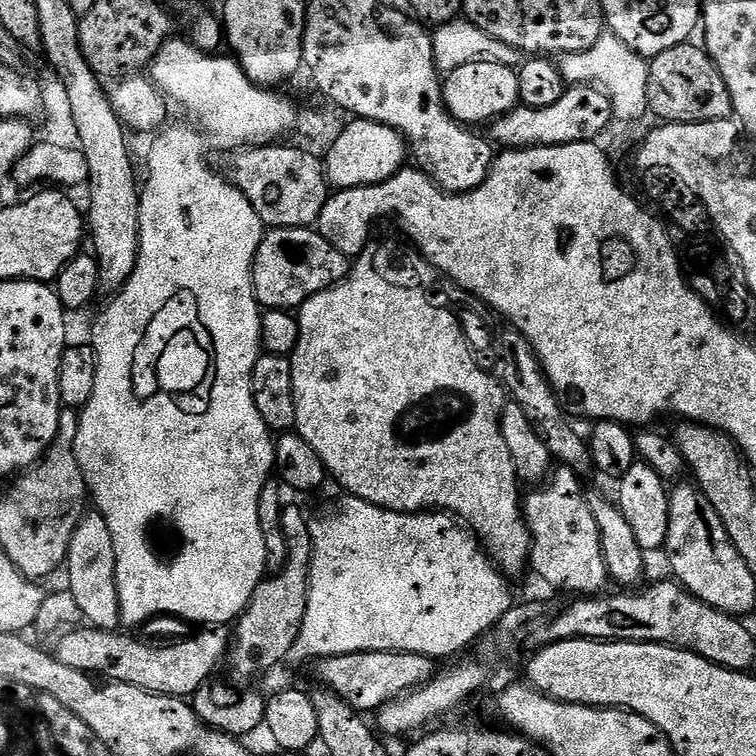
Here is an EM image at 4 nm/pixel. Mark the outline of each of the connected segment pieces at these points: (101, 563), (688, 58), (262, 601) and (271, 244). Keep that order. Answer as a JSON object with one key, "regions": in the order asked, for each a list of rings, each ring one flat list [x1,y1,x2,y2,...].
{"regions":[[[92,510,81,517,68,547,67,591,72,593,74,602,78,602,81,617,91,627,101,628,104,632,115,632,121,627,120,599,118,598,118,582,116,581,116,555,114,554,114,538,110,534,110,526,106,526,106,518]],[[699,43,679,44,651,57,648,66,648,110,655,119,670,124,714,122,733,115,730,90,714,66,707,51]],[[285,507,280,531,286,549,284,565,275,574,261,580,247,608,235,621,234,631,230,636,226,668,228,664,228,676,232,679,233,686,240,692,246,691,259,678,260,672,291,657,292,647,298,638,306,614,308,569,314,564,309,517,304,517,304,512,300,508]],[[315,227,274,228,264,233,264,241,258,246,252,259,252,294,264,310,296,310,314,294,331,288,345,280,350,271,349,257,344,256]]]}

